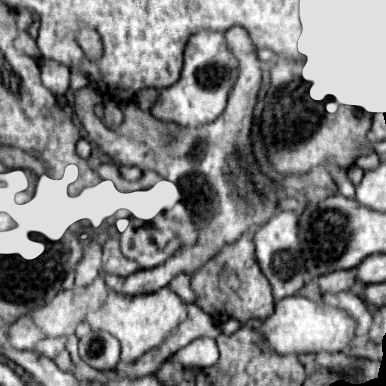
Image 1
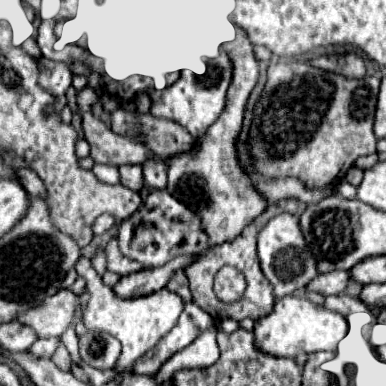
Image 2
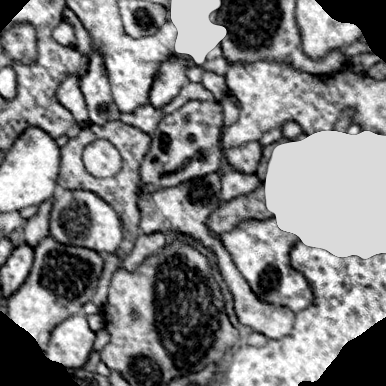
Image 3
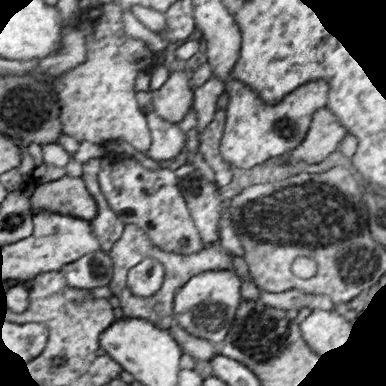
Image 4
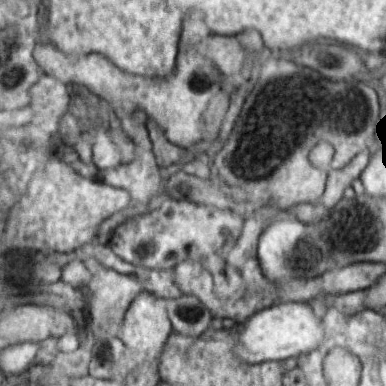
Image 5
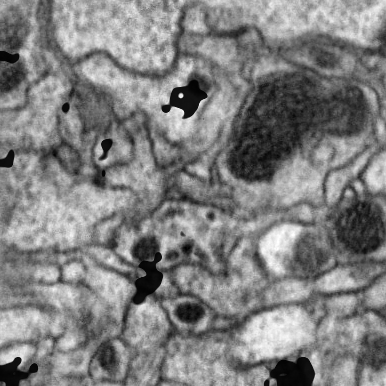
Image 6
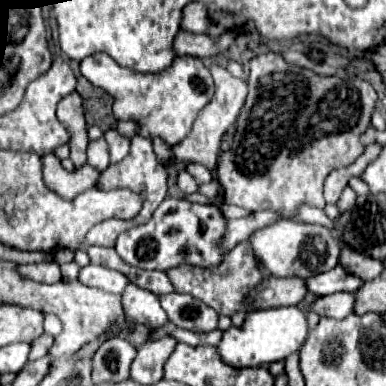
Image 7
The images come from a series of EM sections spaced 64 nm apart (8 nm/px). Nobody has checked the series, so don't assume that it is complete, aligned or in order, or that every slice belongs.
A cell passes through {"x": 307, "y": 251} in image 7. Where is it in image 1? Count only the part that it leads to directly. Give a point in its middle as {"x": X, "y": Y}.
{"x": 277, "y": 251}

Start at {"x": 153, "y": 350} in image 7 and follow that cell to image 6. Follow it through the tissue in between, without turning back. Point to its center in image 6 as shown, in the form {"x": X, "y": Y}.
{"x": 145, "y": 373}

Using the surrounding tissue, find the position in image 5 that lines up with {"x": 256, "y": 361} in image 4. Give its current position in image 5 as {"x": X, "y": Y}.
{"x": 363, "y": 251}

